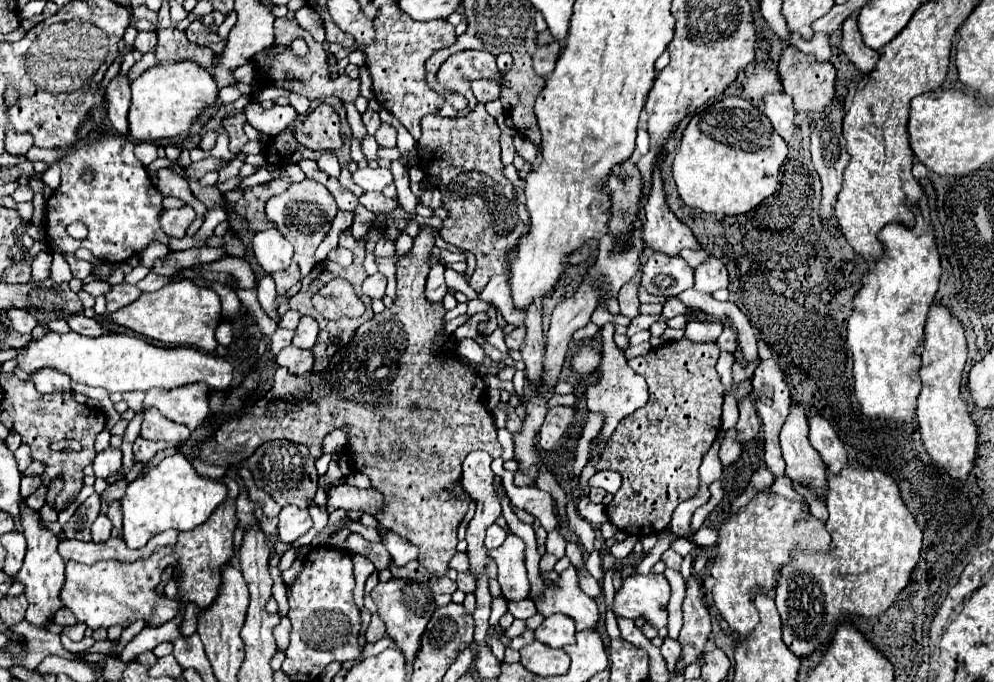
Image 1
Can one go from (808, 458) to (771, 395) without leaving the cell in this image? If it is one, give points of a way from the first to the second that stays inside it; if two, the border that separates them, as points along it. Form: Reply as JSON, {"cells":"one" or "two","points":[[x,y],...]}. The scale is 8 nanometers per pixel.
{"cells":"two","points":[[792,397],[789,415],[785,418],[778,440],[782,457],[786,462],[785,474],[793,480]]}

